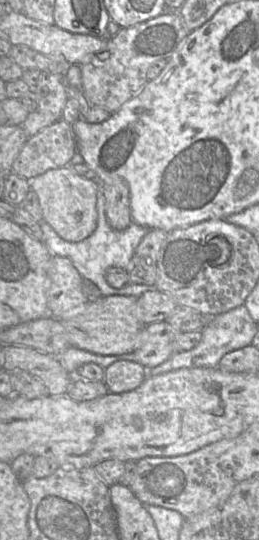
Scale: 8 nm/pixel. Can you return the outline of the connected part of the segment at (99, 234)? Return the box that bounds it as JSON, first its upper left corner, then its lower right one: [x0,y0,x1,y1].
[39,190,154,297]

